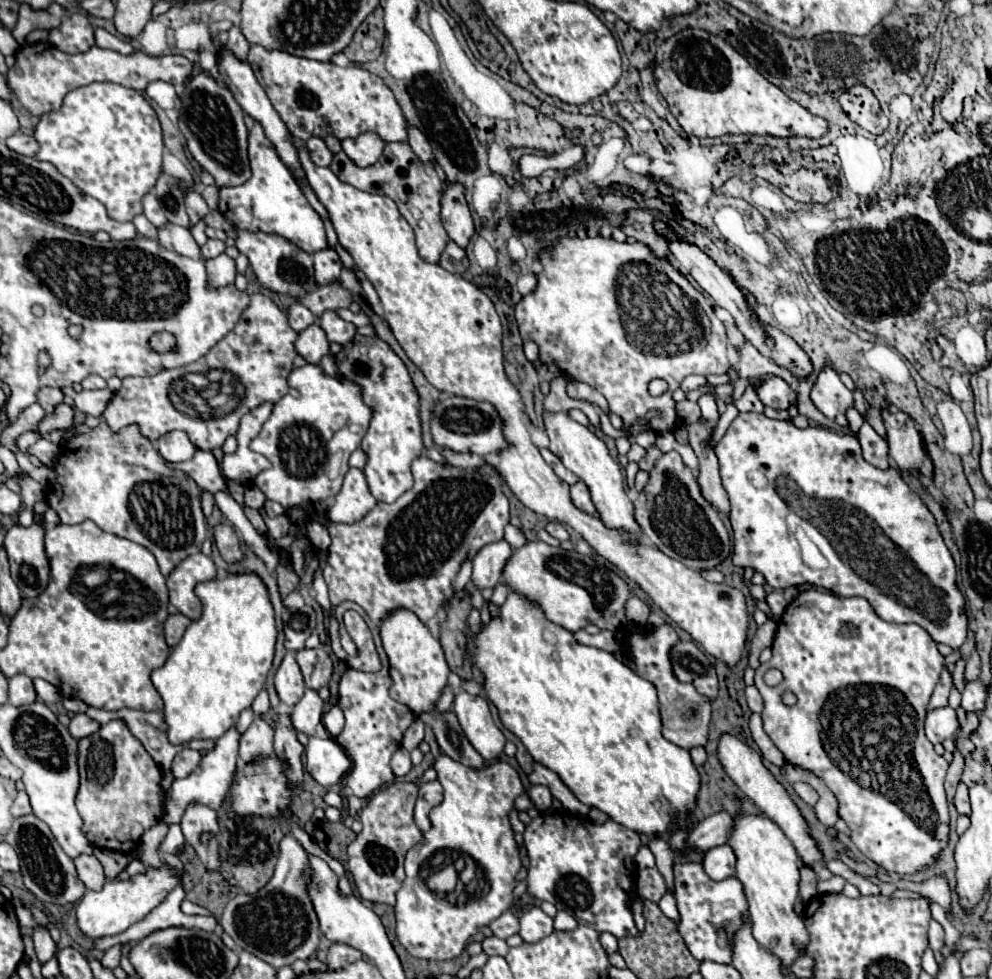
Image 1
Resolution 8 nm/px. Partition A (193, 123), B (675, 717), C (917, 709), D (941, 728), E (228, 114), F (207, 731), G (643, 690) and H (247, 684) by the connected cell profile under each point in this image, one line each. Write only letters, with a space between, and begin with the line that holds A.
A E
B
C
D
F H
G

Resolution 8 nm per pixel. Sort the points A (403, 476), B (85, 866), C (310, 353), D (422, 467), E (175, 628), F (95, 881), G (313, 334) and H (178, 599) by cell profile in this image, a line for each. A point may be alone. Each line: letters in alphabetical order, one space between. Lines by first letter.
A
B F
C G
D
E
H

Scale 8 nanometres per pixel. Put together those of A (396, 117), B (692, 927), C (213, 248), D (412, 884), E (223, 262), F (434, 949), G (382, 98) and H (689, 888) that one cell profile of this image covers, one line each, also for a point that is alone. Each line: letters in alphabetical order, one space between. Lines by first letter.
A G
B H
C
D F
E

